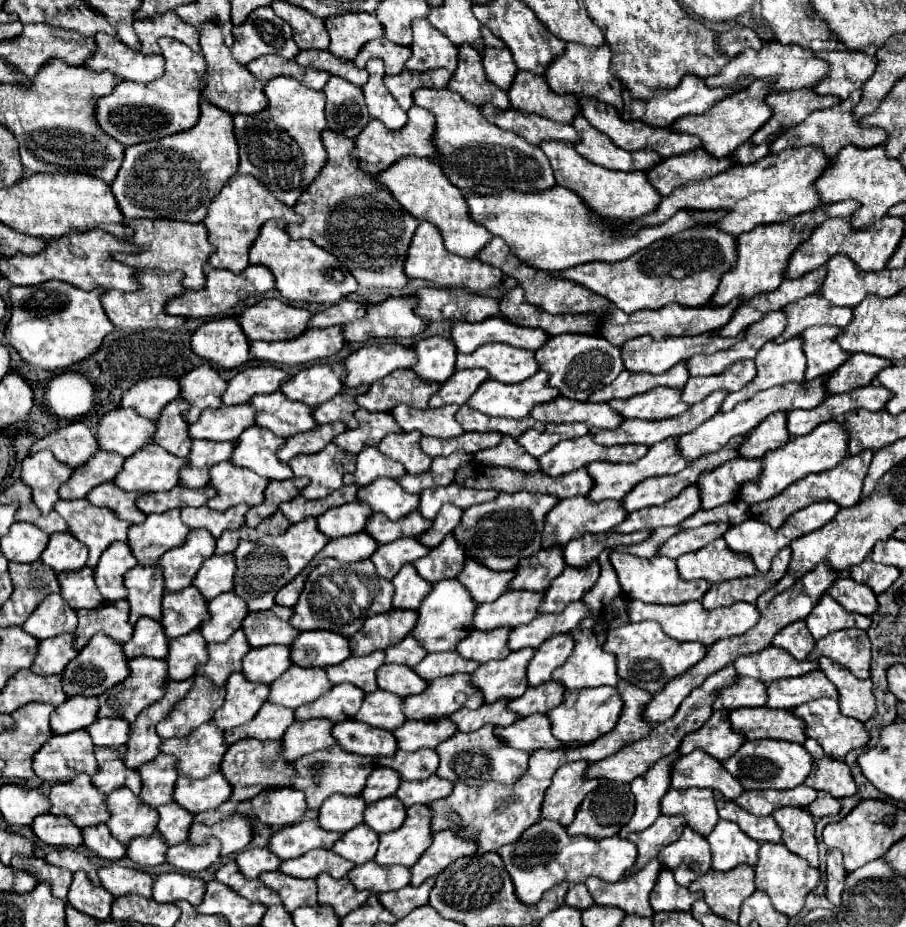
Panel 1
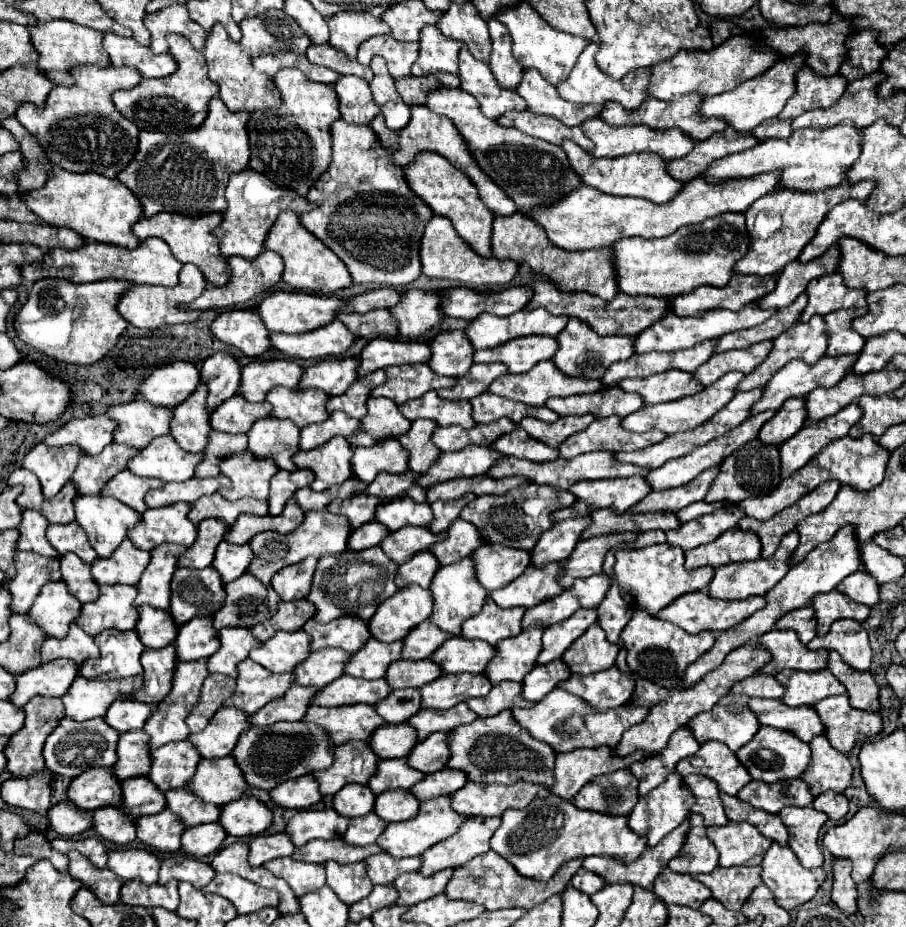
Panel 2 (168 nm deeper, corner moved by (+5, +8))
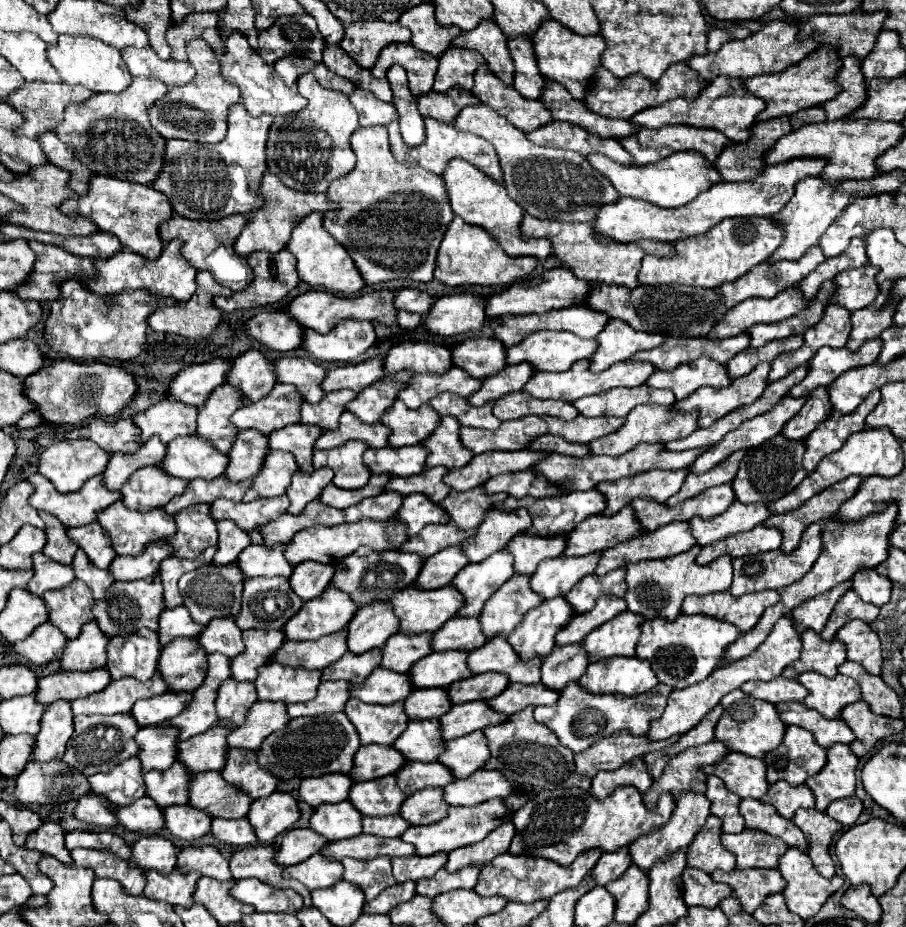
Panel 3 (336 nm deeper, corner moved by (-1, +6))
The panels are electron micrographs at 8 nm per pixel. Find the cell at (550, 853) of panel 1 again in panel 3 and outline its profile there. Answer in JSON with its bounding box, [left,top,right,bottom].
[510,786,674,866]

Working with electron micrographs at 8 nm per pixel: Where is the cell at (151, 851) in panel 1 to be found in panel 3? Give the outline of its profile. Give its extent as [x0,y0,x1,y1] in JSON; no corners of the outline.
[164,806,212,842]

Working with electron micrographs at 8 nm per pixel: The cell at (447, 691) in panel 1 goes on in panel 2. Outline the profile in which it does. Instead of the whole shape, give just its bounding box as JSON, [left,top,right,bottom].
[420,674,492,708]

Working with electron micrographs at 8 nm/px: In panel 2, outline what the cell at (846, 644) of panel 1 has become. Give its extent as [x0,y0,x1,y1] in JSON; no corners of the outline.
[810,620,872,670]

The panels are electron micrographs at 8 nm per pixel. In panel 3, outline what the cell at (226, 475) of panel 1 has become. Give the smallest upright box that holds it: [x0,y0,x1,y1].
[244,450,298,502]

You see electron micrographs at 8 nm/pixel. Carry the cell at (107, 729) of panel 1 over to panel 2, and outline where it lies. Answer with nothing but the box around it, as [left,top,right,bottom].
[104,698,158,732]

